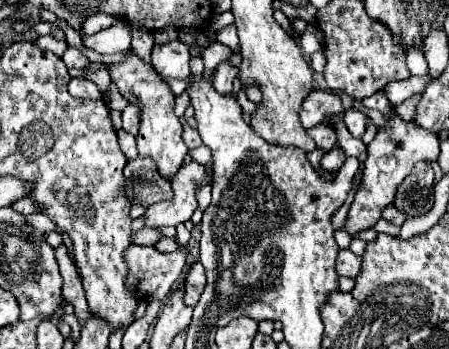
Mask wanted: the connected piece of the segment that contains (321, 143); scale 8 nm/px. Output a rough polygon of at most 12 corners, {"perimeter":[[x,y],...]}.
{"perimeter":[[319,123],[307,131],[317,149],[335,147],[335,131]]}

